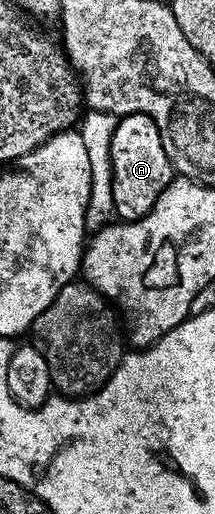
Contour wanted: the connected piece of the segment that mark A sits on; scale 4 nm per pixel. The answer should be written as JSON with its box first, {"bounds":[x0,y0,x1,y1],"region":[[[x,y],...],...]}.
{"bounds":[108,114,174,222],"region":[[[125,114],[113,128],[108,138],[108,151],[112,161],[112,191],[114,192],[115,217],[133,222],[150,212],[162,196],[162,192],[172,181],[174,171],[162,148],[162,136],[158,124],[145,114]]]}

